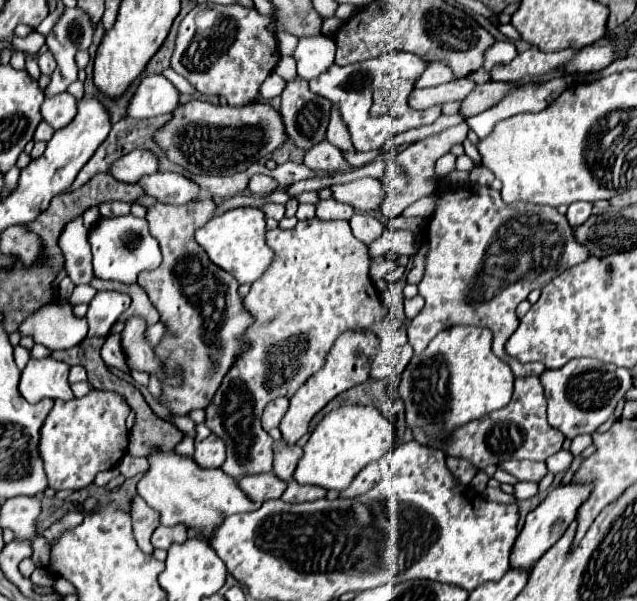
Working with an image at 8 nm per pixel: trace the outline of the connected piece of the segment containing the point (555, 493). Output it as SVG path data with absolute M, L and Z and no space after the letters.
M559 485L557 489L553 489L545 501L533 509L527 517L525 517L525 525L513 545L511 551L511 569L531 569L537 559L557 541L561 539L561 535L565 533L565 529L571 525L571 521L575 519L577 507L581 505L581 501L585 501L585 497L589 497L589 485Z

